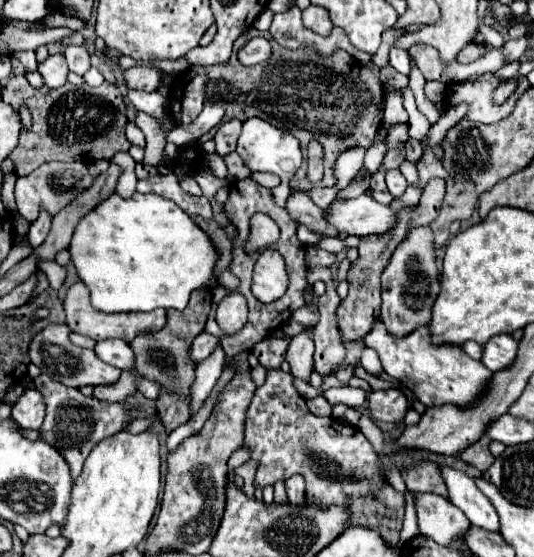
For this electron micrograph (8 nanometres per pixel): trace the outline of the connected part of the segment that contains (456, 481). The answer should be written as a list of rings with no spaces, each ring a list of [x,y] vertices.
[[[441,464],[439,472],[441,472],[441,478],[445,480],[449,500],[465,512],[469,522],[485,530],[497,532],[499,530],[497,512],[489,502],[489,498],[477,488],[473,478],[469,478],[463,470],[455,470],[447,464]]]

